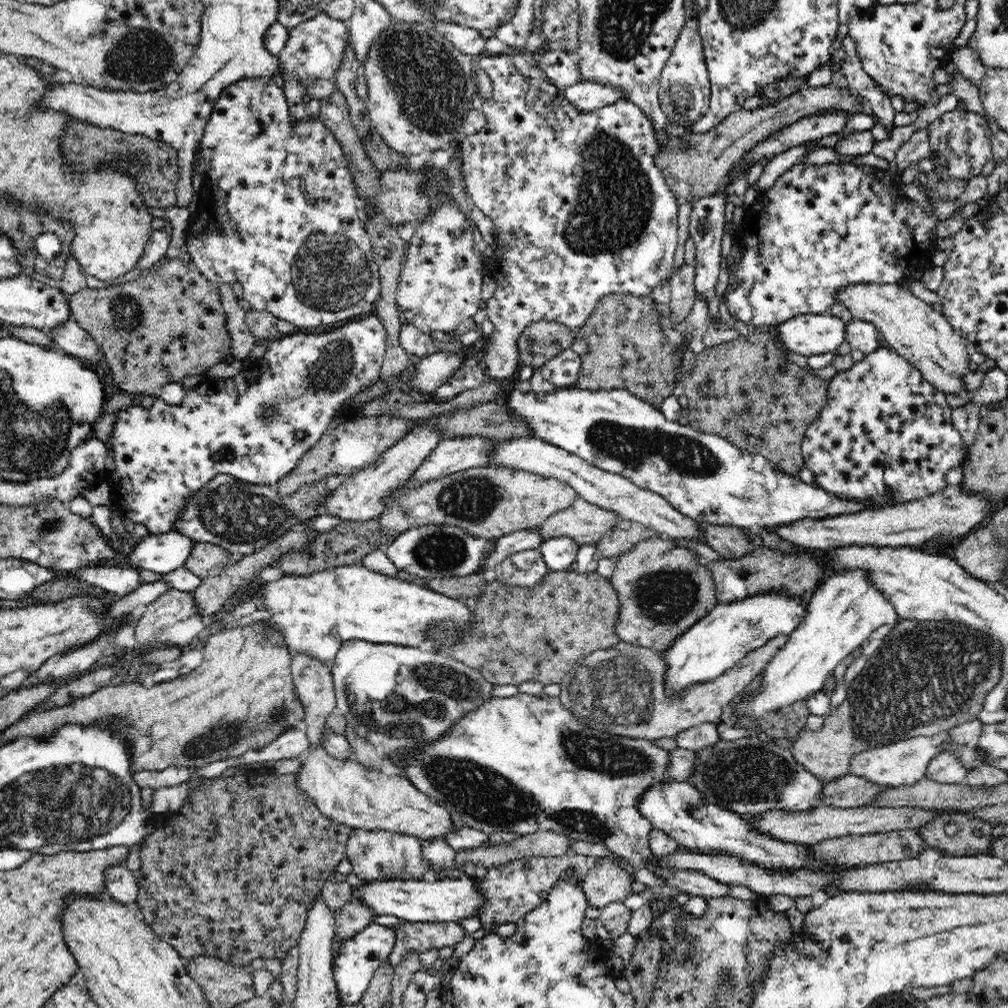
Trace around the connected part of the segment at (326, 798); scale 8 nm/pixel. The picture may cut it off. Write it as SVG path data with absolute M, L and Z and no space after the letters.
M310 746L308 748L308 754L306 756L302 756L299 758L302 762L302 766L298 772L295 773L295 776L298 776L298 785L300 785L300 789L304 789L316 803L318 803L318 807L320 811L326 813L330 819L335 819L339 824L351 825L352 828L358 830L359 828L363 828L366 830L385 830L393 833L400 833L402 835L412 835L416 836L418 839L430 839L430 838L444 838L446 834L451 833L452 831L457 831L458 828L455 828L451 819L451 812L448 812L448 809L445 807L441 807L440 805L434 804L427 793L420 792L418 788L415 787L408 779L404 776L400 775L392 775L388 776L382 771L378 771L378 769L370 769L370 767L364 766L361 762L355 761L354 759L336 759L330 754L326 753L324 748L321 746Z

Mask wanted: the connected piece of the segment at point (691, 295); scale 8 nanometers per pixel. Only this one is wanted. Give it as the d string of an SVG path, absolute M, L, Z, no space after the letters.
M684 263L680 266L680 270L669 279L671 297L668 305L672 322L682 322L692 310L697 299L695 275L695 268Z

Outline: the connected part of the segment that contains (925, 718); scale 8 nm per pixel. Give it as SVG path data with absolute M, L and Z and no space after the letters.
M901 620L895 625L878 650L872 656L867 656L866 666L846 690L846 699L825 716L822 729L814 732L802 729L800 738L796 738L794 746L789 748L795 762L826 782L850 774L852 758L862 752L914 736L942 735L958 724L972 722L979 715L988 692L1000 683L1000 642L988 640L981 632L969 631L961 624Z

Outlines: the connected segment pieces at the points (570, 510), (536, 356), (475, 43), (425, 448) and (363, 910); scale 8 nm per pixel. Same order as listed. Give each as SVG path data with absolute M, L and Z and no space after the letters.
M577 495L574 503L551 514L537 531L544 541L564 536L580 545L594 545L610 534L620 520L622 517L618 513L600 508Z
M556 321L531 323L519 336L519 359L522 365L540 367L563 350L570 349L579 331Z
M432 20L431 26L452 41L460 52L466 55L486 55L484 47L486 40L480 35L480 31L444 20Z
M421 423L412 428L406 436L402 436L398 442L388 447L374 464L359 470L352 475L351 479L344 480L334 495L322 504L326 507L325 514L337 516L342 521L377 519L386 510L385 500L393 493L393 490L405 485L414 470L422 464L427 454L431 453L441 440L441 434L433 424Z
M354 895L352 900L346 903L335 913L334 932L340 938L341 944L346 940L354 938L356 934L363 931L373 919L378 916L367 903L364 903L358 895Z

